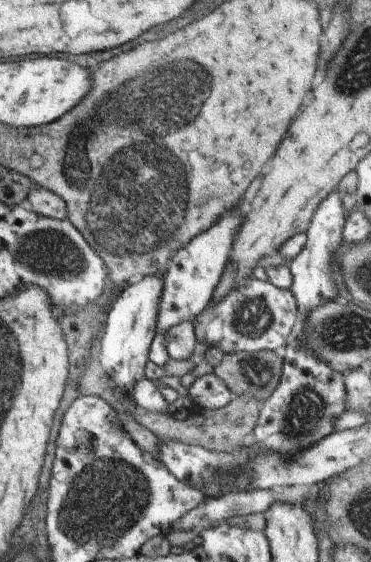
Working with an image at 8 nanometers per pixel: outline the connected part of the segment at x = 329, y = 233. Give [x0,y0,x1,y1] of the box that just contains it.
[289,189,348,319]

